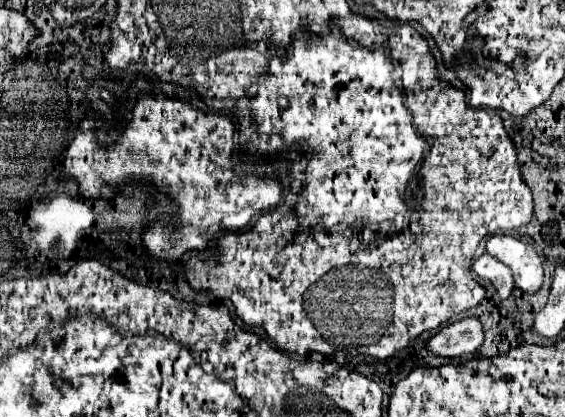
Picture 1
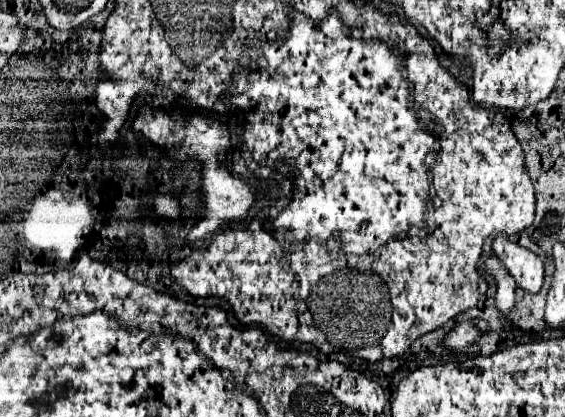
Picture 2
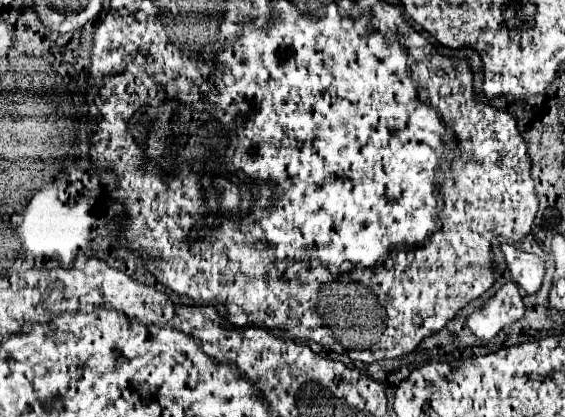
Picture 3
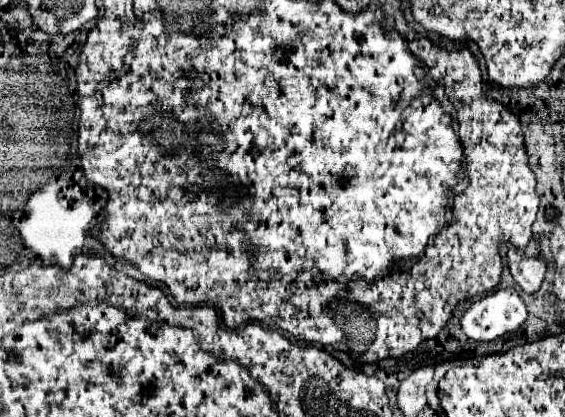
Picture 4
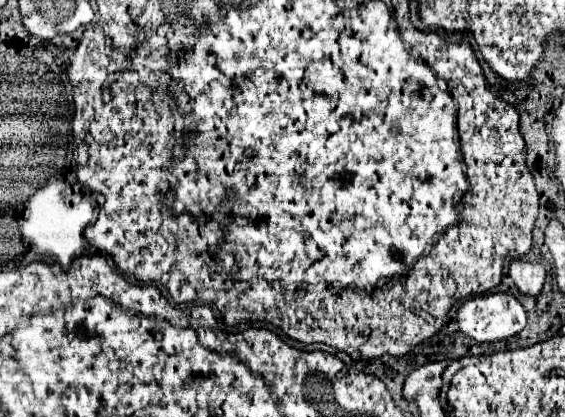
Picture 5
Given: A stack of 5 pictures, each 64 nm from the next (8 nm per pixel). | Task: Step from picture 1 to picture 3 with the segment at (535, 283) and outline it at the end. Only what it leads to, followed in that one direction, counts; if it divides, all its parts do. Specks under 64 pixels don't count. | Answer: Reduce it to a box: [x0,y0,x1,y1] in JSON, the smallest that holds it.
[500,244,544,294]

